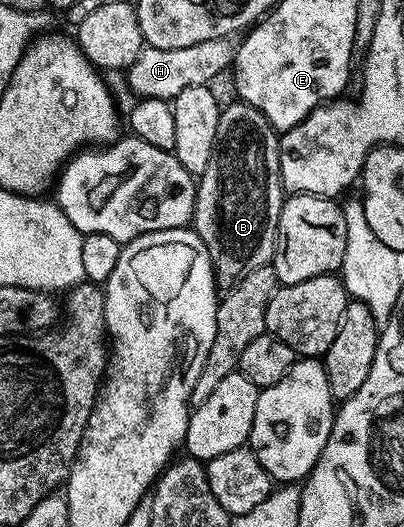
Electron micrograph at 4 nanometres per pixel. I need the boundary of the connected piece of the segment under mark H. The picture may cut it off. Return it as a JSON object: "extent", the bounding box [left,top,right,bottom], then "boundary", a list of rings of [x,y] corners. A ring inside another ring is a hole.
{"extent":[126,38,237,100],"boundary":[[[231,38],[205,40],[205,44],[189,44],[189,48],[153,48],[144,45],[135,63],[126,70],[132,92],[139,98],[174,100],[185,88],[214,83],[214,78],[235,61],[237,46]]]}

